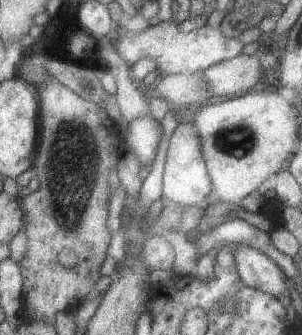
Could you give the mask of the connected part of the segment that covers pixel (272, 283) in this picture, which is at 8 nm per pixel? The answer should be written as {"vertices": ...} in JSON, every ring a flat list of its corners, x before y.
{"vertices":[[239,244,235,248,235,261,246,286,260,289,278,297,286,288,284,272,267,254,254,247]]}

